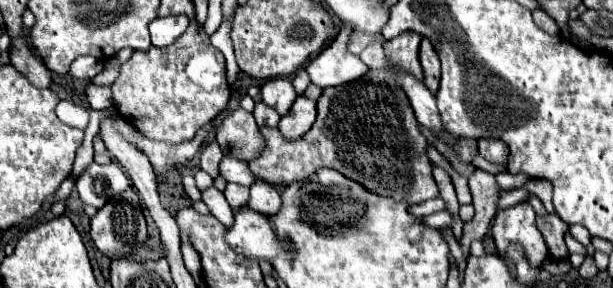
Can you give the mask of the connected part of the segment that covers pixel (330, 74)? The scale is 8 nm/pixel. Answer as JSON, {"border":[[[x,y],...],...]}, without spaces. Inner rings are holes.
{"border":[[[342,25],[338,37],[316,57],[308,63],[306,71],[318,87],[336,87],[350,81],[356,81],[368,73],[368,65],[362,63],[360,57],[348,53],[346,41],[350,35],[350,25]]]}

